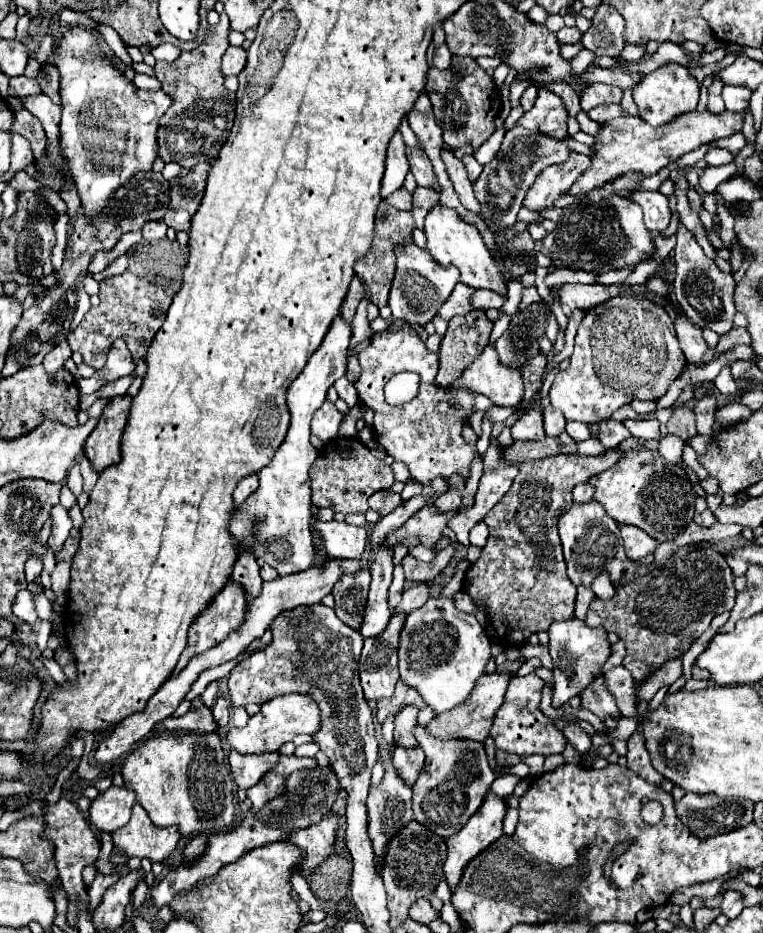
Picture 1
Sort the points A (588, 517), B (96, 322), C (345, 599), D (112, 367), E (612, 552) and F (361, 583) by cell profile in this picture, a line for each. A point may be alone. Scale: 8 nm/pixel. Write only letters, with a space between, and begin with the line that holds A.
A E
B
C F
D

